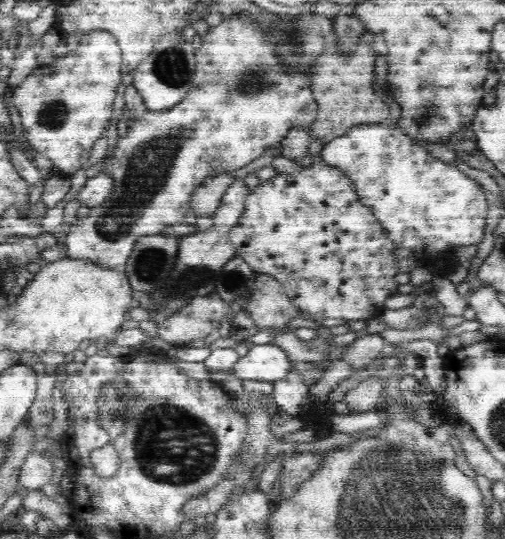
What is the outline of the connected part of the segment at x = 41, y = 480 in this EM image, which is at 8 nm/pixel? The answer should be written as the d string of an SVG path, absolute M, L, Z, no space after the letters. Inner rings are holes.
M32 451L21 465L19 487L26 491L41 490L50 483L54 471L54 461L48 453Z

